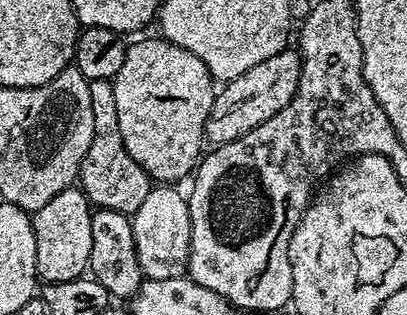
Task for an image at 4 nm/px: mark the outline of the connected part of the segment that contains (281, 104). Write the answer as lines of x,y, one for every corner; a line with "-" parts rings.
285,50
258,62
254,70
246,70
238,78
227,81
224,88
215,93
212,109
204,127
204,135
213,145
234,142
262,122
274,118
296,96
300,85
300,53
296,50

